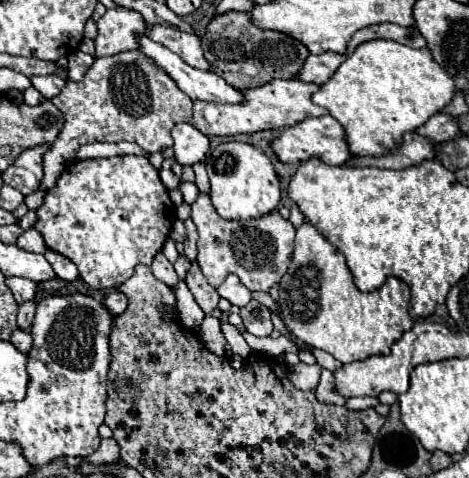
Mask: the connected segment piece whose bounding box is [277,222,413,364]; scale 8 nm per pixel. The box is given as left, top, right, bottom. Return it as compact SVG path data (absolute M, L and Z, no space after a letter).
M303 224L297 230L295 236L295 252L289 270L279 282L279 316L287 330L299 340L305 342L311 348L321 348L329 352L339 362L357 362L365 360L375 354L389 354L393 342L397 342L407 330L413 326L413 318L409 316L409 286L399 278L387 278L387 282L369 294L363 294L355 288L351 272L343 260L343 254L339 254L337 248L331 248L327 240L323 240L323 234L317 228L311 228L311 224Z

